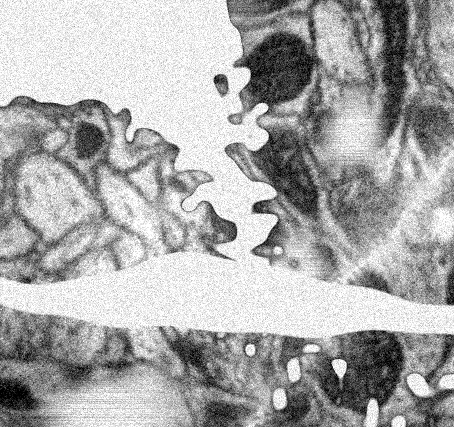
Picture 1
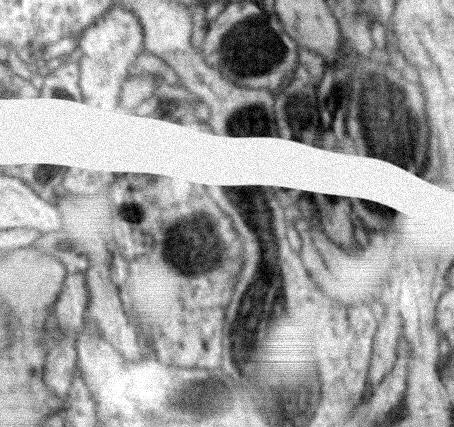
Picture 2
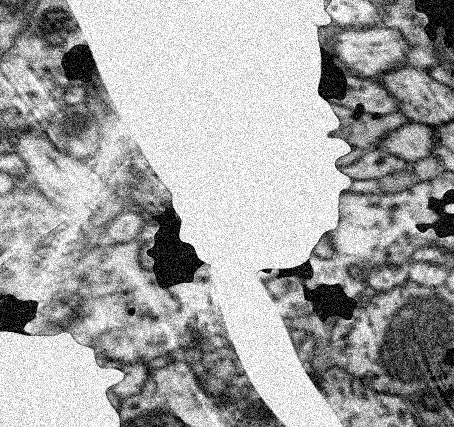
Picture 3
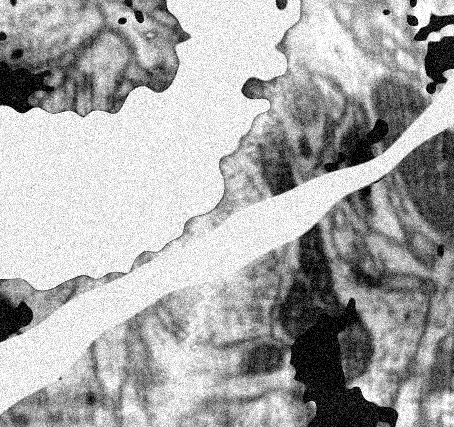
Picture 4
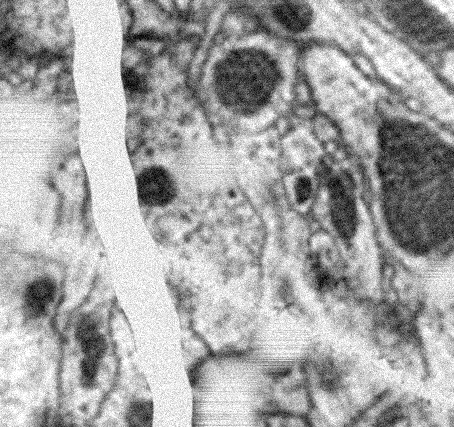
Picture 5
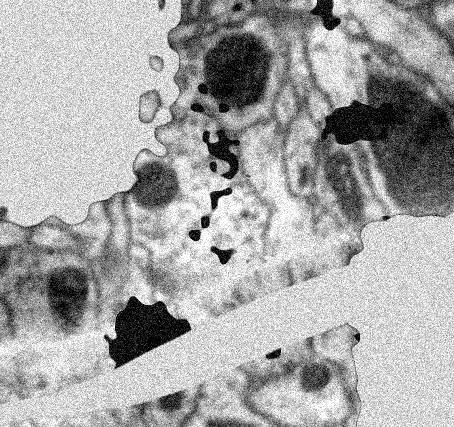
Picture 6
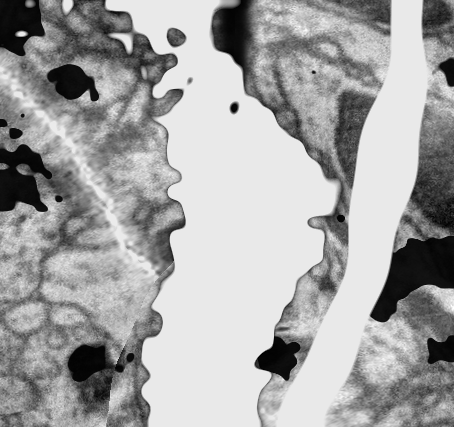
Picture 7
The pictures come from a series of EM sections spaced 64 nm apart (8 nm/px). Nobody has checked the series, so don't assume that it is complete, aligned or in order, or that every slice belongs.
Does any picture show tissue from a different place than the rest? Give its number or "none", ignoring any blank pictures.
3

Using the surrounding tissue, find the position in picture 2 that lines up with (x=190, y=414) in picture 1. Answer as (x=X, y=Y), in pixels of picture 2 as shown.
(x=134, y=387)

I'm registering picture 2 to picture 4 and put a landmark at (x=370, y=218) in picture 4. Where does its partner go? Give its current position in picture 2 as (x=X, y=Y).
(x=328, y=234)

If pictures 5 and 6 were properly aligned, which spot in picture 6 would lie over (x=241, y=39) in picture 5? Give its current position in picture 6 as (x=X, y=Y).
(x=235, y=24)

